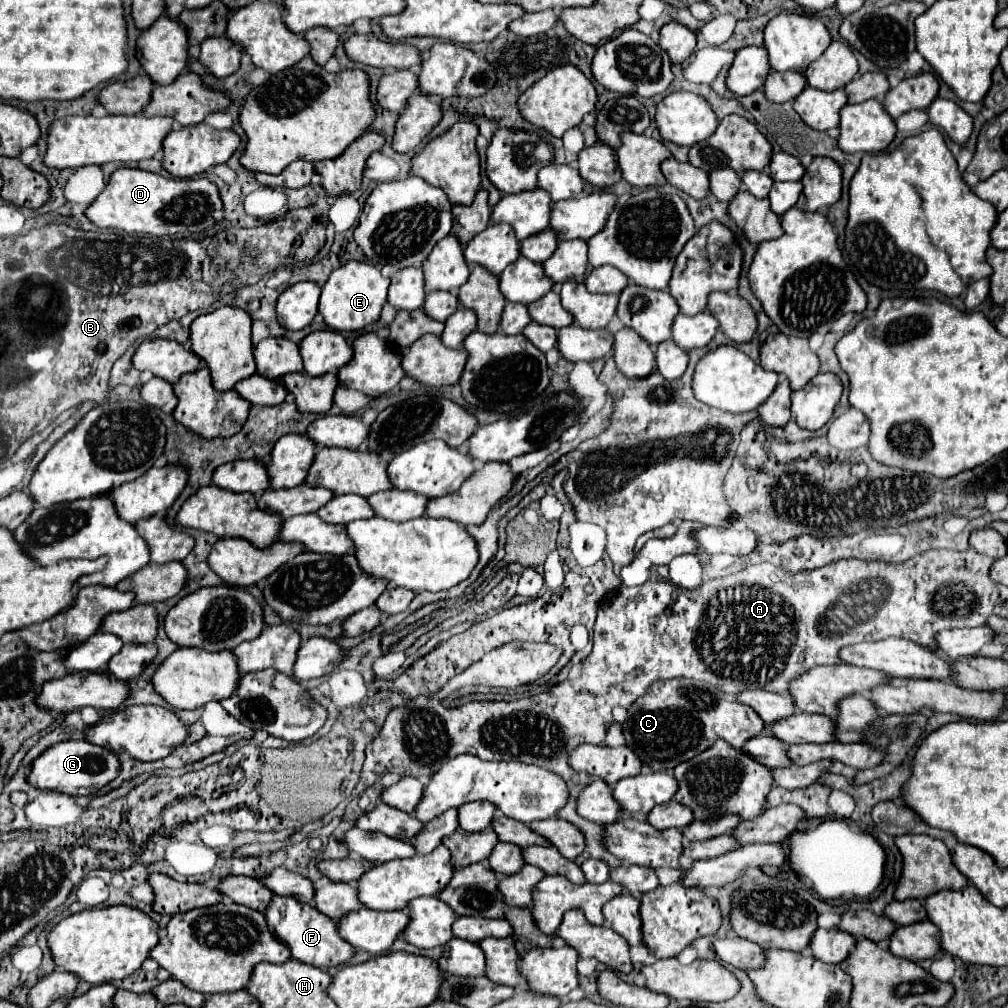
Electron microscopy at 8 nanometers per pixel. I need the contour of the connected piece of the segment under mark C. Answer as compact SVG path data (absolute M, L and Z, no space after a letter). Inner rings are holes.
M688 678L660 680L652 684L652 690L628 708L628 716L622 724L626 746L632 748L644 764L658 772L670 772L676 764L692 760L708 750L714 744L714 736L728 740L736 750L740 750L744 742L762 734L764 726L764 720L760 720L748 704L714 690L714 686Z

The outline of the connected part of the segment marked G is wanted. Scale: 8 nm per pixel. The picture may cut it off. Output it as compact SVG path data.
M68 740L68 742L58 742L50 746L46 752L42 752L34 762L32 770L26 776L26 782L32 788L42 788L42 790L56 790L60 794L68 796L90 796L98 792L102 786L106 786L110 780L118 776L120 770L120 760L116 752L110 752L106 748L94 746L84 740Z

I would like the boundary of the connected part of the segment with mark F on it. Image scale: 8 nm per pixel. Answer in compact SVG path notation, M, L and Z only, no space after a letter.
M274 896L272 904L264 914L270 928L274 928L276 938L290 948L292 958L304 964L310 964L316 968L332 968L332 966L348 964L350 958L356 954L356 948L338 934L338 922L316 912L316 908L310 904L298 902L296 898L290 898L290 896Z

